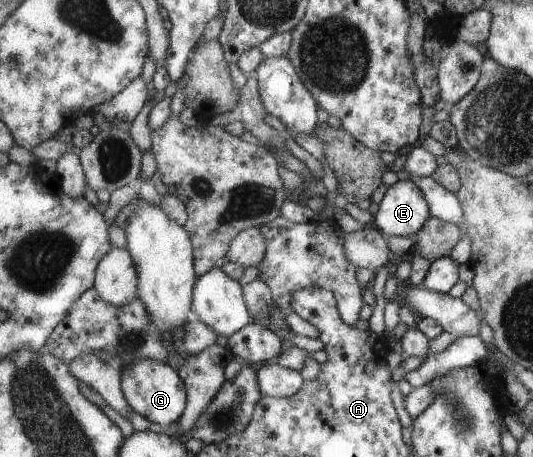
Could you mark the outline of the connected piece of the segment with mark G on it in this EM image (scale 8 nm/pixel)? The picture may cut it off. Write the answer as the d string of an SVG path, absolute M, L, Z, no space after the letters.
M144 358L127 365L122 371L122 389L131 409L144 416L148 421L160 425L178 422L186 411L188 390L179 370L168 362L154 358Z

